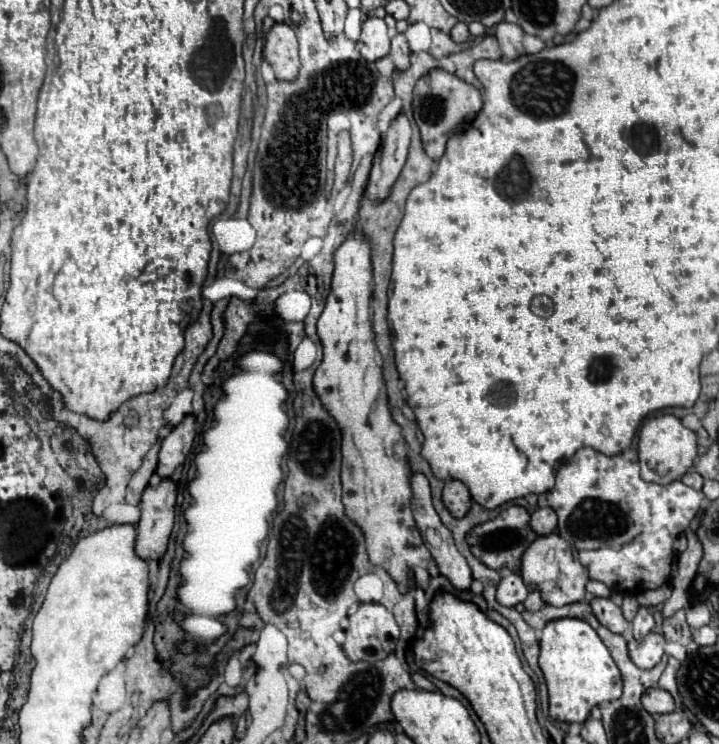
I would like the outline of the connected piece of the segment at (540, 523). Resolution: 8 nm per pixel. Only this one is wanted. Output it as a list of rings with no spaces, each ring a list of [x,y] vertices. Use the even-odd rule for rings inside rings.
[[[546,507],[546,509],[536,509],[532,513],[532,521],[530,521],[530,527],[538,533],[538,535],[550,535],[556,531],[558,527],[558,519],[556,519],[556,513]]]

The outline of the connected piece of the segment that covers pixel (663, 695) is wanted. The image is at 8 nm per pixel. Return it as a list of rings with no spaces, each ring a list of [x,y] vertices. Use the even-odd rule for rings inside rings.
[[[648,689],[642,695],[642,707],[650,715],[664,715],[664,713],[672,713],[674,711],[674,699],[664,689]]]

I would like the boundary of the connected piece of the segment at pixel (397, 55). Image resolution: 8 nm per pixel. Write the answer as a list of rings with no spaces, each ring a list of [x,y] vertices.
[[[396,33],[392,37],[392,57],[394,57],[394,65],[396,69],[406,69],[410,63],[410,49],[408,49],[408,41],[402,33]]]

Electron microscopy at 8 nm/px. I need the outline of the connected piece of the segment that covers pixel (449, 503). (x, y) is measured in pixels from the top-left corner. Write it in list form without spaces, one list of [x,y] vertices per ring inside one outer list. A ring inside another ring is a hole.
[[[446,481],[442,499],[444,499],[444,505],[448,507],[448,511],[458,519],[464,517],[472,505],[472,495],[470,495],[468,487],[460,481]]]

